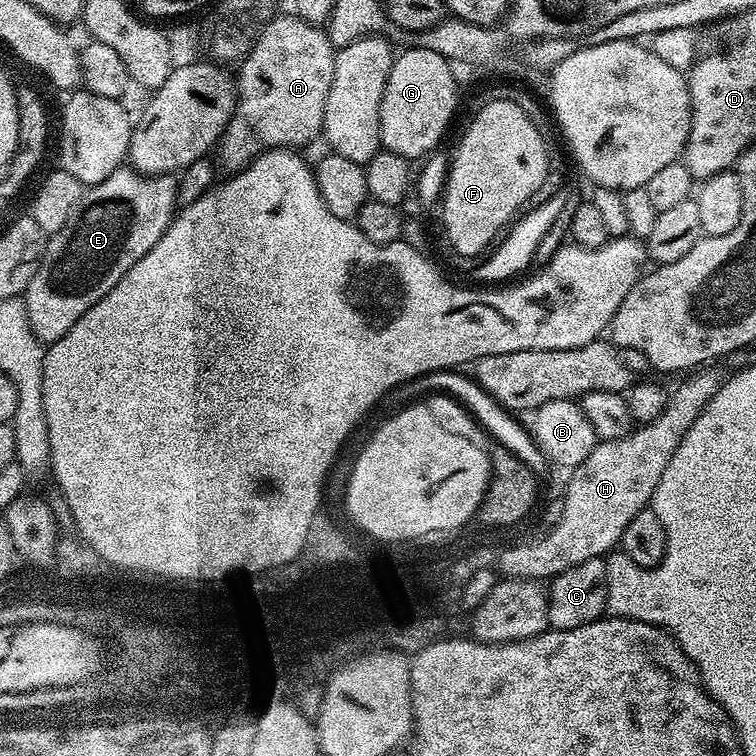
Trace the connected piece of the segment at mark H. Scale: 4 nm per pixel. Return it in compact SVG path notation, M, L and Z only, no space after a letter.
M708 370L693 371L685 384L671 389L666 410L654 422L637 427L617 440L599 441L594 451L577 468L571 469L560 521L537 544L501 551L498 556L501 577L548 582L558 573L570 570L570 566L578 566L578 562L608 556L619 545L626 526L630 526L630 518L651 505L658 482L666 466L678 455L690 426L694 426L702 410L718 394L722 376L704 371Z

